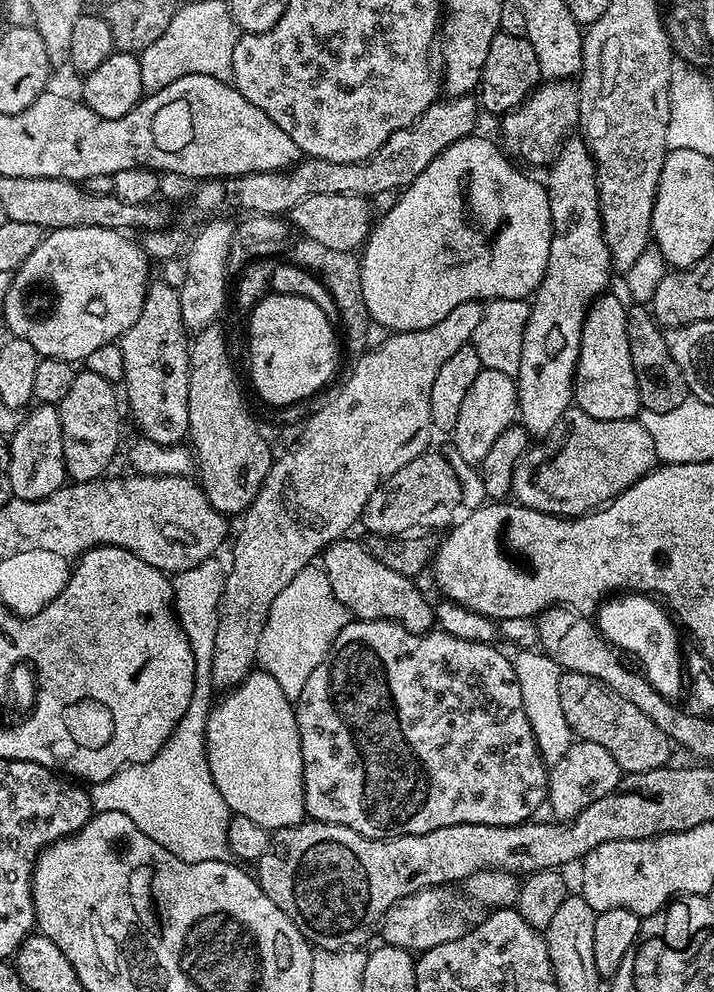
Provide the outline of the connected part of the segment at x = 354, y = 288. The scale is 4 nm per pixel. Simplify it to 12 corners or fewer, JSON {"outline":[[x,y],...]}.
{"outline":[[300,238],[291,263],[317,276],[338,306],[350,351],[369,347],[357,253]]}

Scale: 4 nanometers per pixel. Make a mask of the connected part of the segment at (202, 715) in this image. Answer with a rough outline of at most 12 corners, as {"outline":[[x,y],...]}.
{"outline":[[203,681],[157,756],[91,785],[191,864],[228,860]]}

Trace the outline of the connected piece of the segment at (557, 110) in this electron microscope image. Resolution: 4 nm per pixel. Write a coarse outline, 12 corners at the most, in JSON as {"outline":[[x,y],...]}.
{"outline":[[573,79],[543,81],[501,120],[503,143],[545,167],[579,125]]}

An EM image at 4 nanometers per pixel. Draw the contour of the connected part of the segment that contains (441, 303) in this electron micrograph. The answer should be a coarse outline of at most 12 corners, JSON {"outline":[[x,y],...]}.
{"outline":[[479,134],[399,193],[432,212],[432,321],[531,297],[548,190]]}

